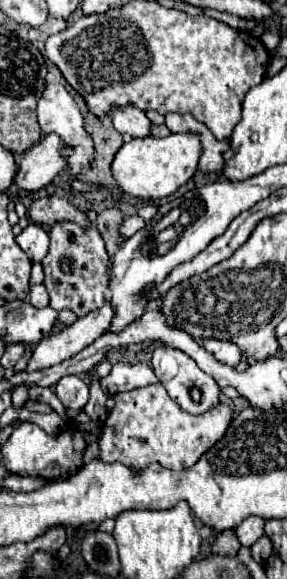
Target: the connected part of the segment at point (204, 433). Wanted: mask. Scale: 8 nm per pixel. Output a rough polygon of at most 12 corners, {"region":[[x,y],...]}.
{"region":[[160,382],[114,398],[100,460],[186,470],[224,436],[226,404],[192,416]]}

